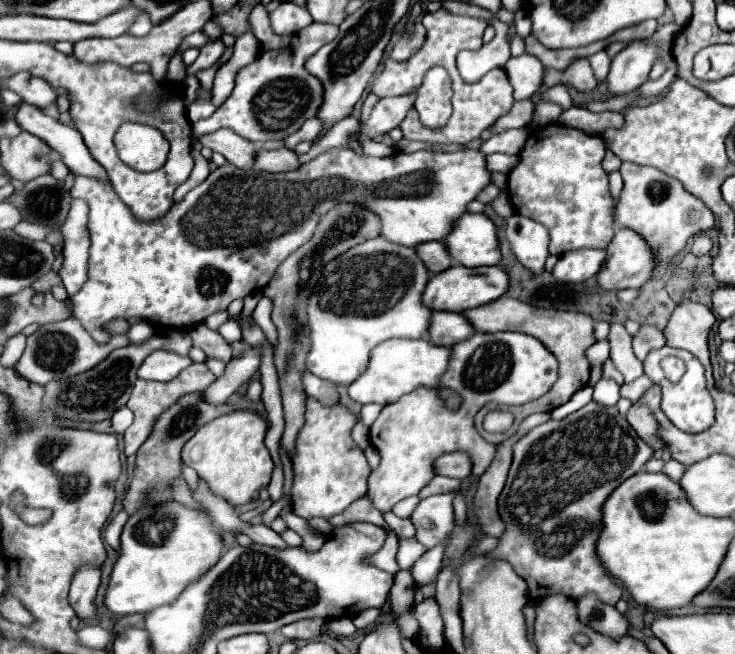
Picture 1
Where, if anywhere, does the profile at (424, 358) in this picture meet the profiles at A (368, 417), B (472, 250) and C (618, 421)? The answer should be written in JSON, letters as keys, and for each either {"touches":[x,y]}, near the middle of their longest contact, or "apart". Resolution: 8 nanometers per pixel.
{"A":{"touches":[371,403]},"B":"apart","C":"apart"}

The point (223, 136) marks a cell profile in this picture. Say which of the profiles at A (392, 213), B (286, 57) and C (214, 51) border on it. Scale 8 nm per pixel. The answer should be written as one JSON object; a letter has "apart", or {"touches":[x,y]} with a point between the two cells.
{"A":{"touches":[238,166]},"B":{"touches":[231,130]},"C":"apart"}

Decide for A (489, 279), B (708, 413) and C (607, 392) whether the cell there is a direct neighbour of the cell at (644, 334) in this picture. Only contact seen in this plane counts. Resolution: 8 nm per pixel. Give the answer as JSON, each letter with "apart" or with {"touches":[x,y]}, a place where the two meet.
{"A":"apart","B":{"touches":[650,352]},"C":"apart"}

